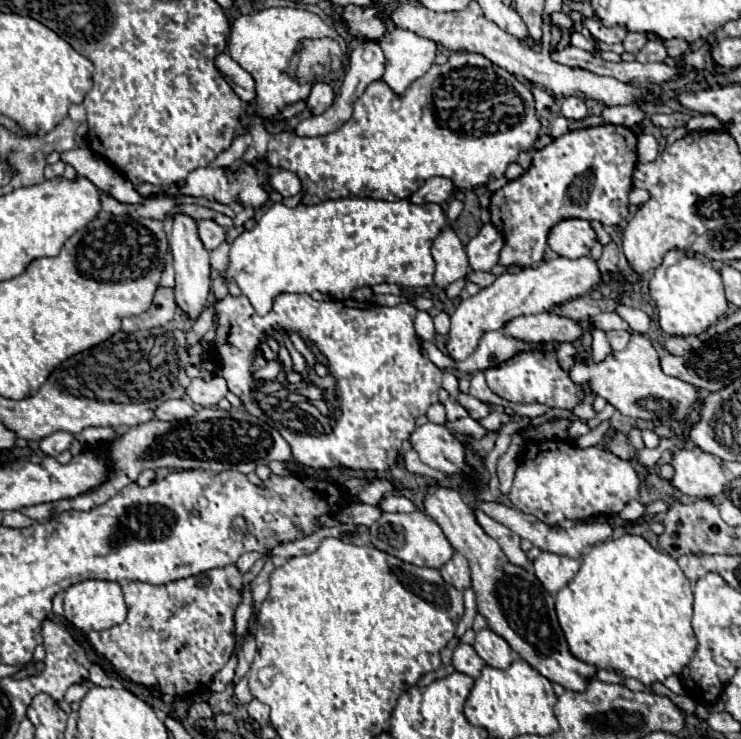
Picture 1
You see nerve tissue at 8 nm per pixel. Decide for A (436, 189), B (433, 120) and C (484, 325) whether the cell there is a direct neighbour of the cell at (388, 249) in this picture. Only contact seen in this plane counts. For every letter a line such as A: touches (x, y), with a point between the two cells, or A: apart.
A: touches (425, 202)
B: touches (355, 196)
C: apart

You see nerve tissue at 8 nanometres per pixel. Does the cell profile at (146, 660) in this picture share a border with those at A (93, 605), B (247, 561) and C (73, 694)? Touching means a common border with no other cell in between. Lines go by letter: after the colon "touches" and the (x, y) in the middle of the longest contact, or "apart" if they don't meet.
A: touches (115, 624)
B: touches (238, 568)
C: apart

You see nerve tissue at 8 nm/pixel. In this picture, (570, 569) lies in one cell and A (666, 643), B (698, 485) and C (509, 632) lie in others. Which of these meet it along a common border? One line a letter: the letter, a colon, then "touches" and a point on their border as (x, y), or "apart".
A: touches (572, 579)
B: apart
C: touches (542, 584)

